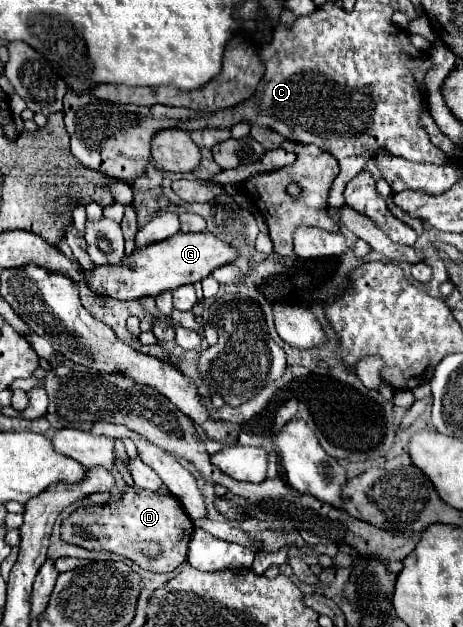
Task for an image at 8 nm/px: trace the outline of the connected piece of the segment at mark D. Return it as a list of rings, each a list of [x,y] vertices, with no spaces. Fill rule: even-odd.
[[[124,487],[124,495],[120,501],[126,501],[120,505],[120,511],[116,515],[114,523],[114,503],[104,505],[104,507],[80,507],[76,509],[68,519],[62,521],[60,535],[64,541],[72,545],[80,545],[86,549],[96,549],[96,551],[110,551],[128,557],[130,561],[138,563],[140,567],[154,571],[154,573],[172,573],[186,561],[188,553],[188,541],[192,537],[192,521],[188,519],[184,507],[180,501],[168,493],[168,491],[142,491],[142,489],[132,489]],[[82,529],[90,537],[80,535]],[[144,543],[156,543],[162,547],[162,555],[156,559],[150,559],[144,555],[142,545]]]

